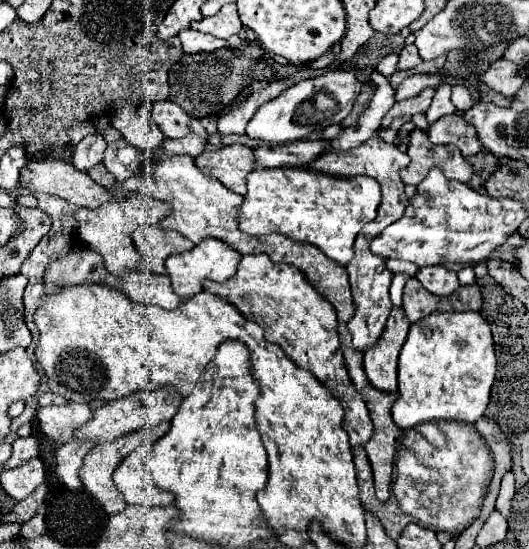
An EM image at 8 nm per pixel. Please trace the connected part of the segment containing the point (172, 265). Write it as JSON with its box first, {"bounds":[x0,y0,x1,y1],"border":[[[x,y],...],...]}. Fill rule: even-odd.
{"bounds":[166,240,240,298],"border":[[[204,240],[200,246],[196,246],[190,252],[184,254],[176,254],[172,258],[166,260],[166,272],[168,278],[172,282],[172,288],[178,296],[182,298],[190,298],[198,292],[202,292],[202,282],[204,280],[214,280],[214,282],[224,282],[228,278],[232,278],[236,274],[238,262],[240,262],[240,252],[236,252],[230,246],[224,246],[224,242],[216,242],[216,240]]]}

